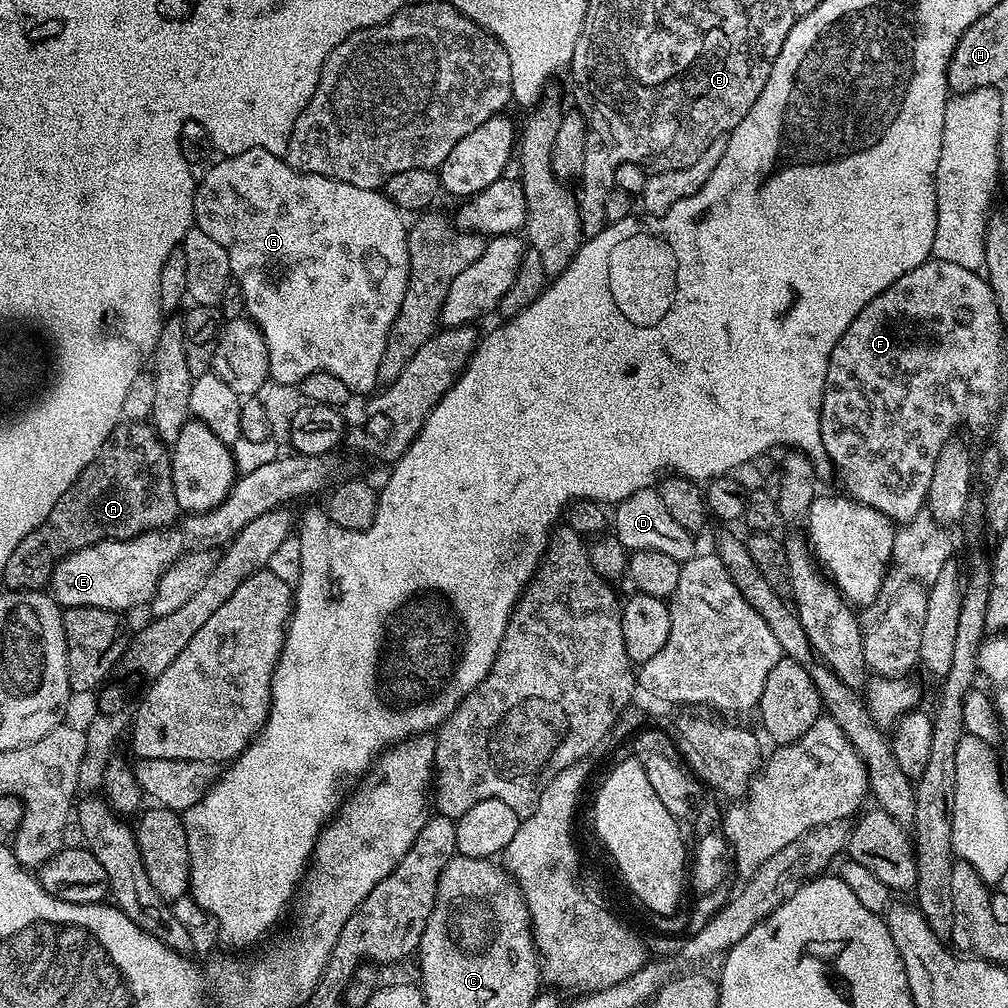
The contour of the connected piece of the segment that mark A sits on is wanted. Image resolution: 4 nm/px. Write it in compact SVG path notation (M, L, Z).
M132 422L127 427L115 433L106 451L99 457L100 473L89 484L81 483L75 491L61 499L56 511L50 517L52 529L45 534L44 541L20 564L21 589L47 589L52 578L53 564L62 557L69 556L71 552L88 548L100 540L132 540L135 536L141 536L143 532L168 530L175 525L172 523L176 519L177 521L181 519L178 498L174 494L172 458L169 449L151 423Z

